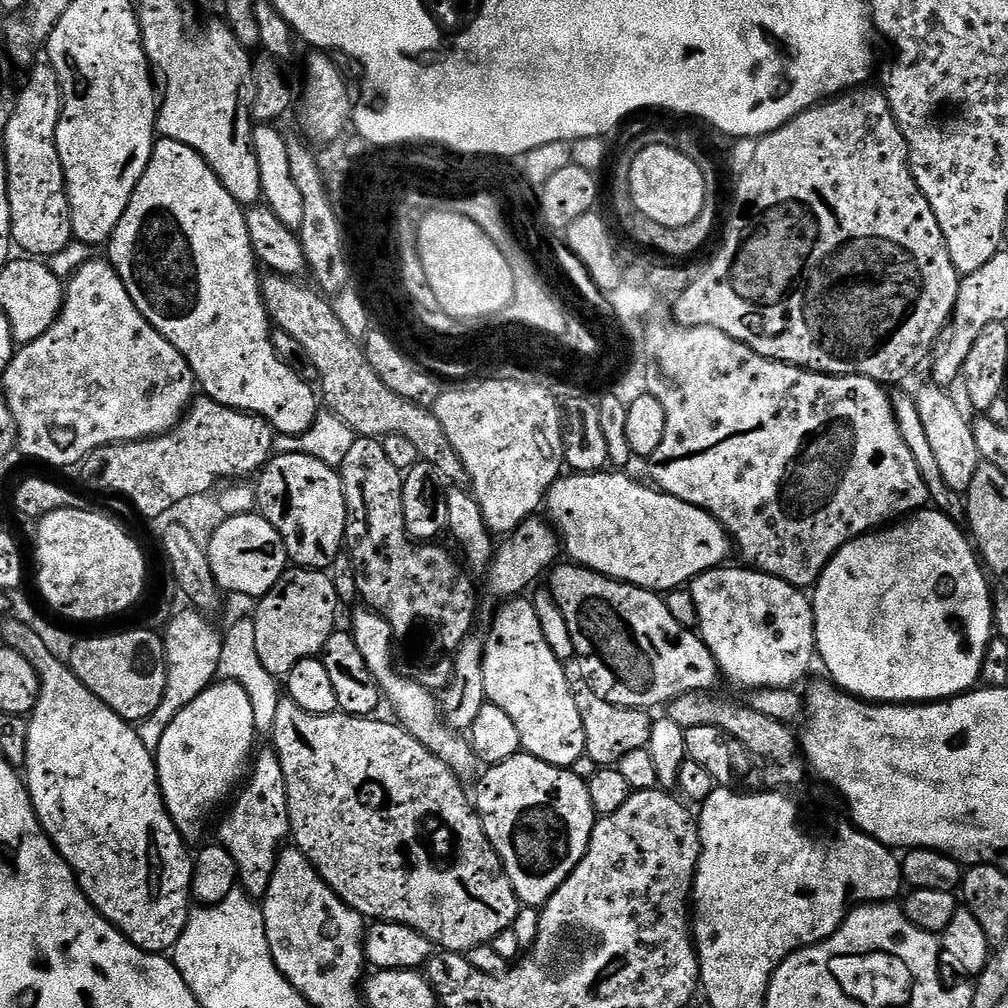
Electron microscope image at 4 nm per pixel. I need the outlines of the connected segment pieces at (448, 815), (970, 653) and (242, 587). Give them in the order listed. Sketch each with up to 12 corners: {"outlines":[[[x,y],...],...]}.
{"outlines":[[[281,698],[291,839],[372,922],[467,953],[522,905],[399,723]],[[917,511],[832,555],[818,660],[869,702],[977,687],[994,592]],[[259,514],[224,516],[206,543],[225,593],[265,596],[289,567]]]}

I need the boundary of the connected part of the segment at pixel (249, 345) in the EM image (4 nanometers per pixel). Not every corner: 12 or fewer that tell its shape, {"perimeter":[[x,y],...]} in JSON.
{"perimeter":[[157,139],[106,256],[199,391],[300,436],[245,209]]}

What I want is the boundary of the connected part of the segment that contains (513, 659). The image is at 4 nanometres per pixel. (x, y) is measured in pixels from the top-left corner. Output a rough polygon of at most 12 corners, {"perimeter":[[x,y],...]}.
{"perimeter":[[531,599],[501,604],[483,641],[485,701],[527,755],[585,755],[565,665]]}

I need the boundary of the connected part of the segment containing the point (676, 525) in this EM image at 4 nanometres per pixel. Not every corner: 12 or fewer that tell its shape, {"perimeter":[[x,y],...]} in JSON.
{"perimeter":[[624,470],[552,483],[575,563],[657,594],[719,568],[712,515]]}

